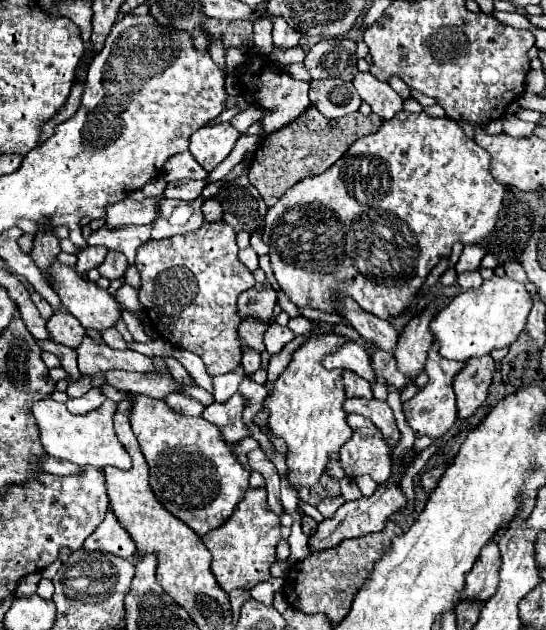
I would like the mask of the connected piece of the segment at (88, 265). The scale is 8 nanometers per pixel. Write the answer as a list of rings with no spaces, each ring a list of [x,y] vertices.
[[[94,246],[94,248],[86,248],[78,254],[78,264],[76,264],[76,270],[80,274],[86,274],[88,270],[92,268],[98,268],[102,262],[104,262],[104,256],[108,254],[108,248],[104,246]]]

